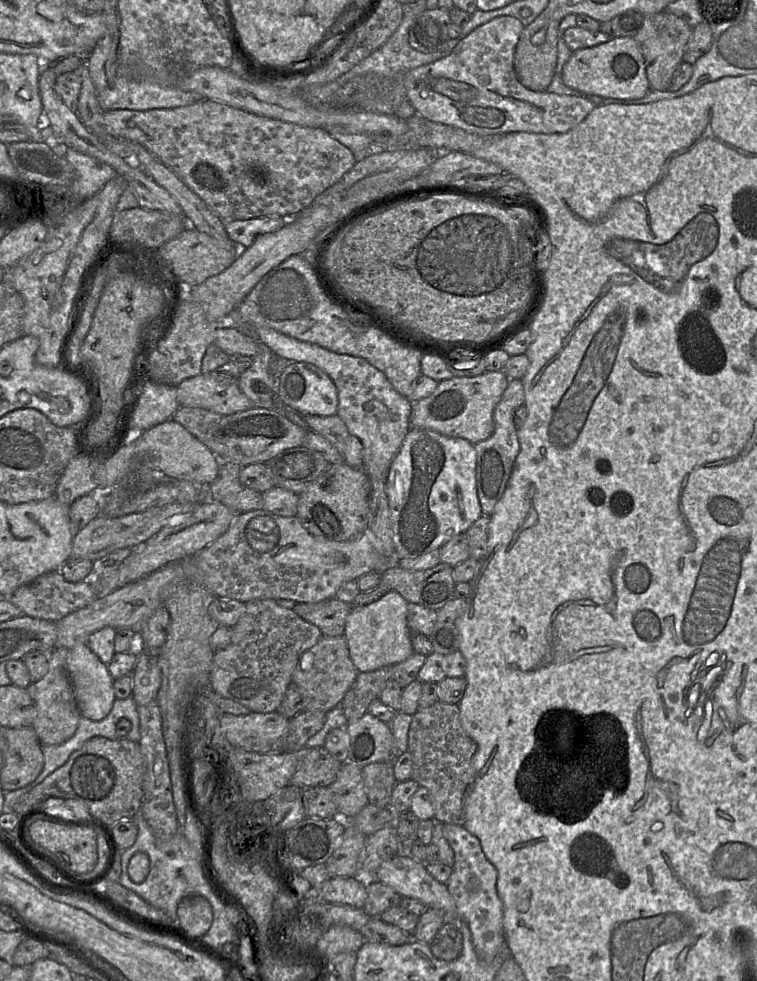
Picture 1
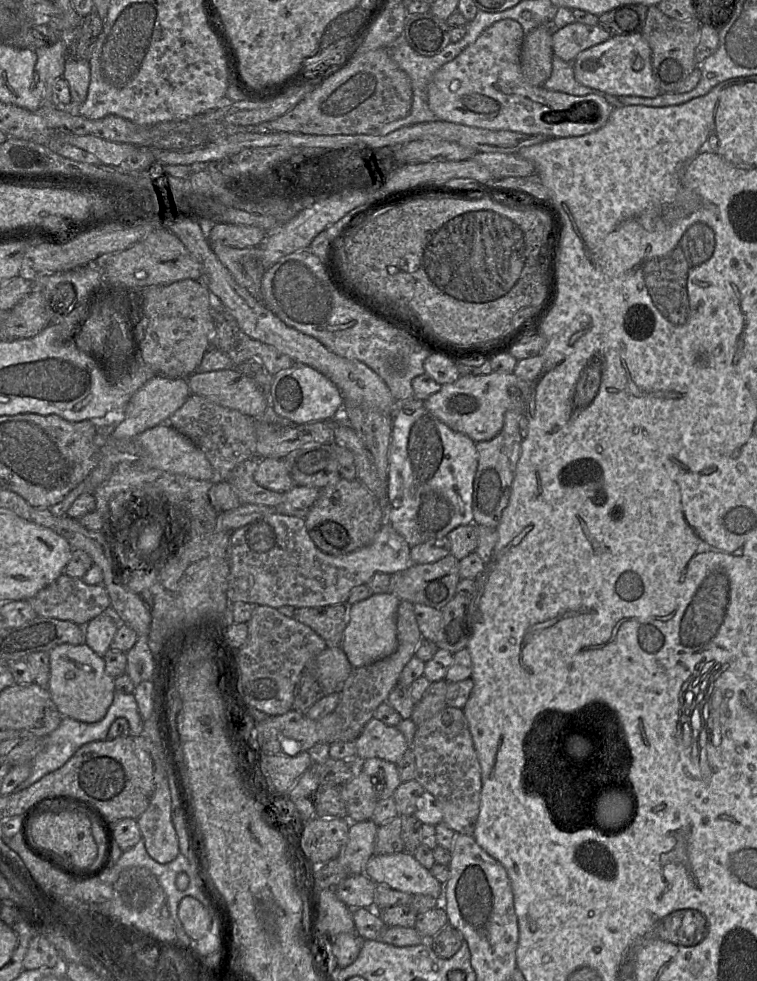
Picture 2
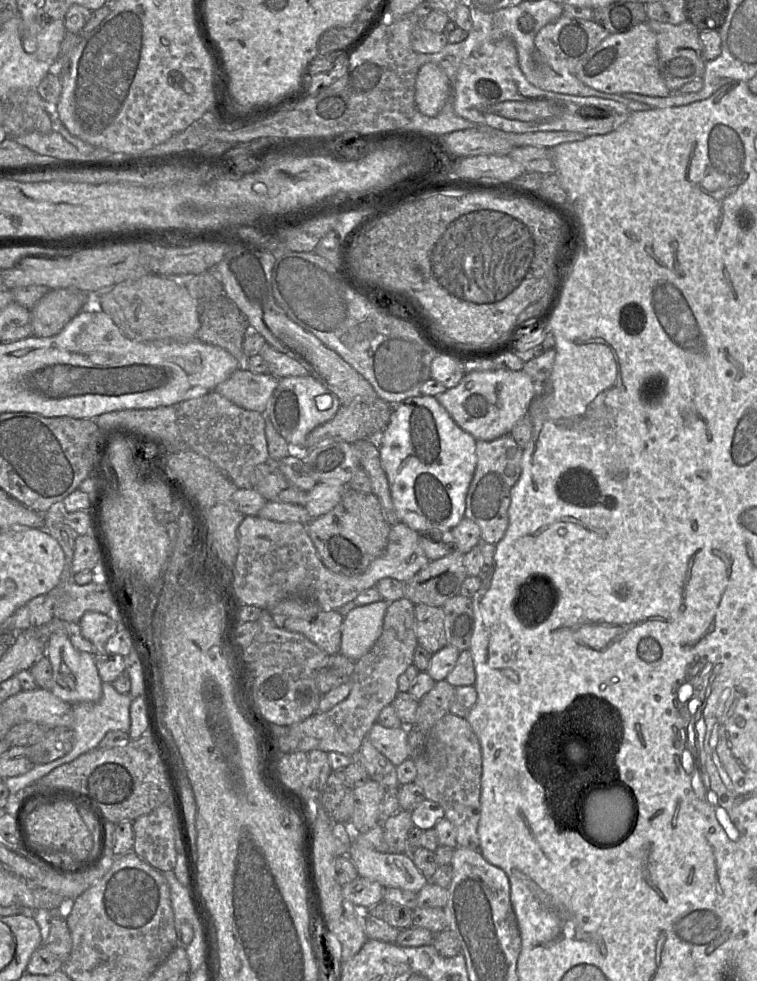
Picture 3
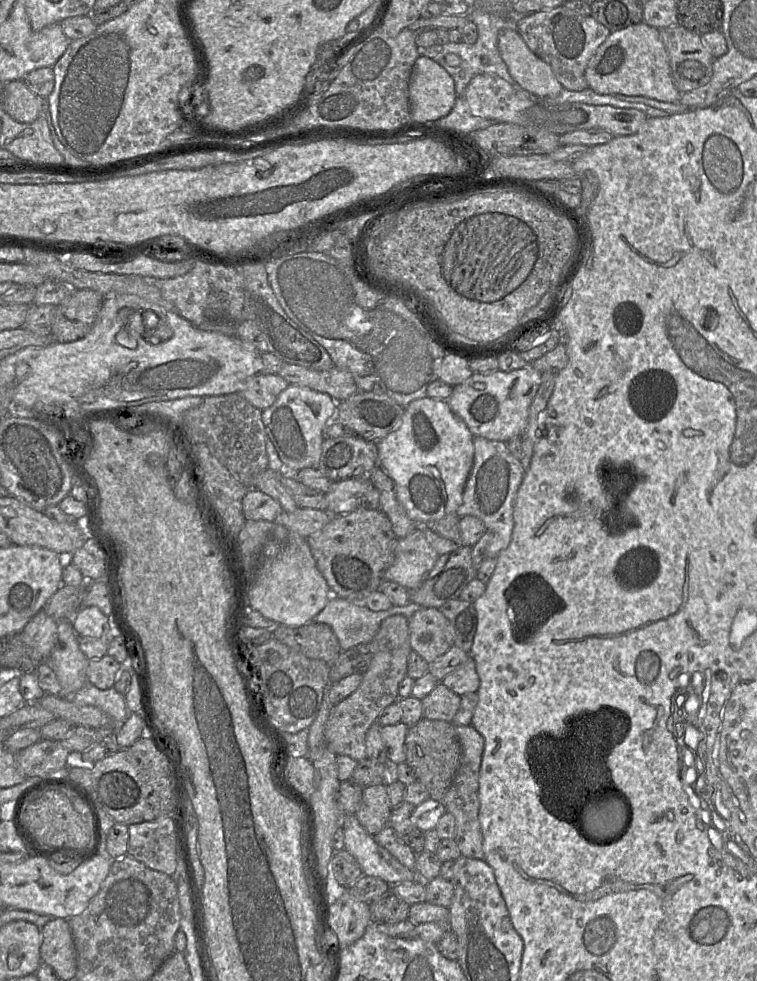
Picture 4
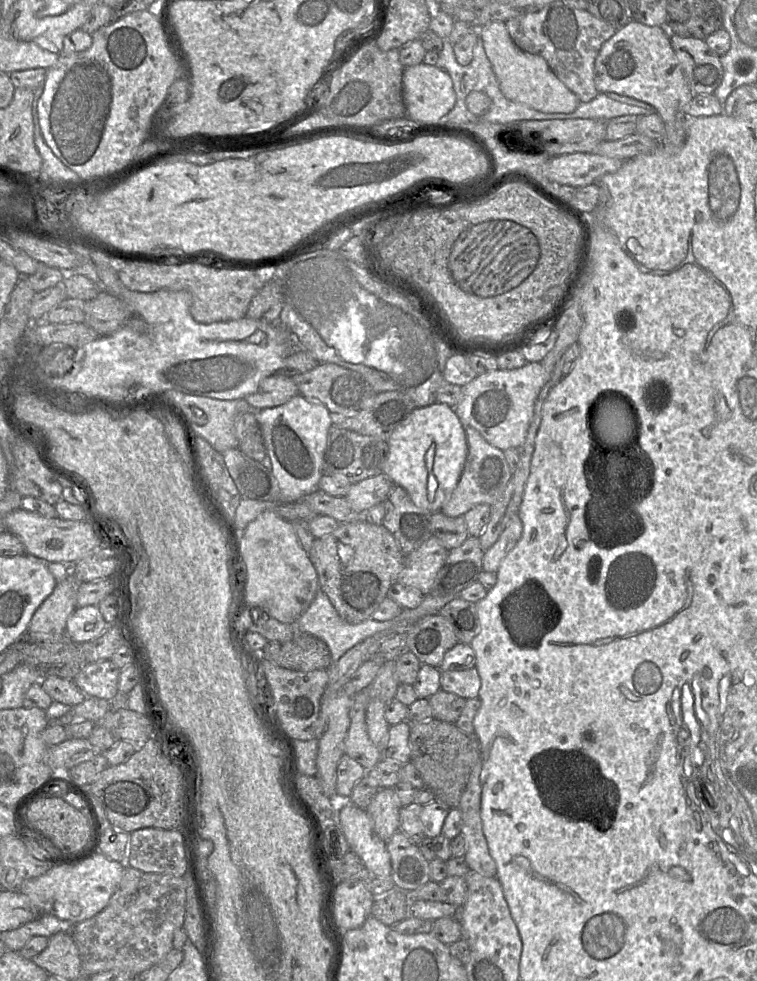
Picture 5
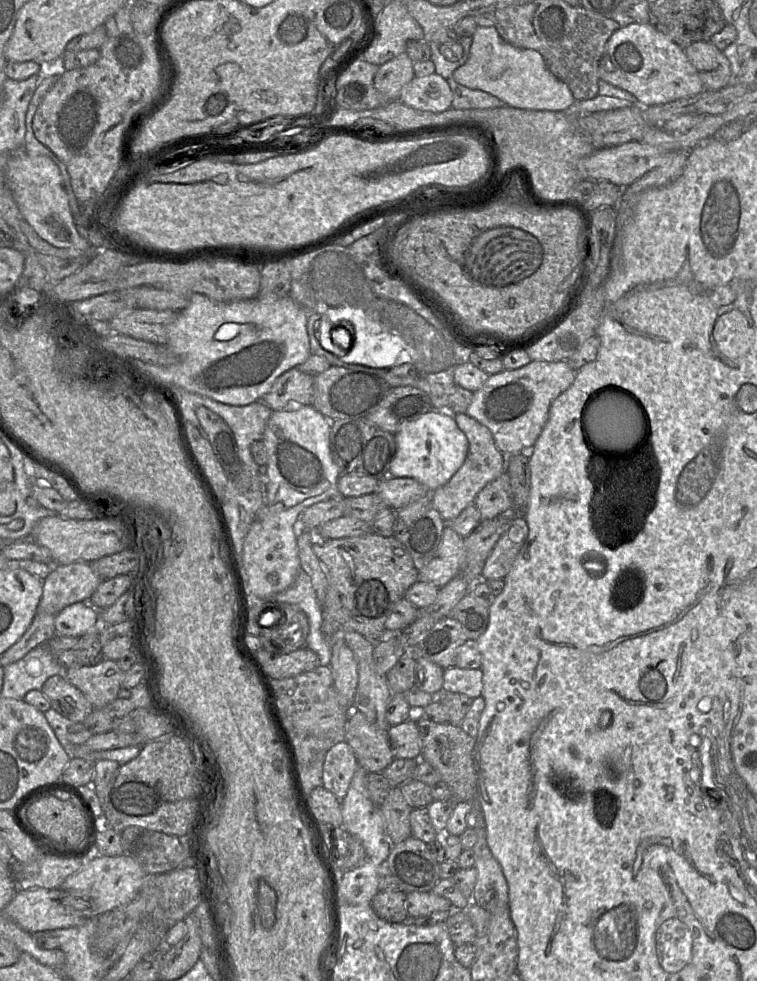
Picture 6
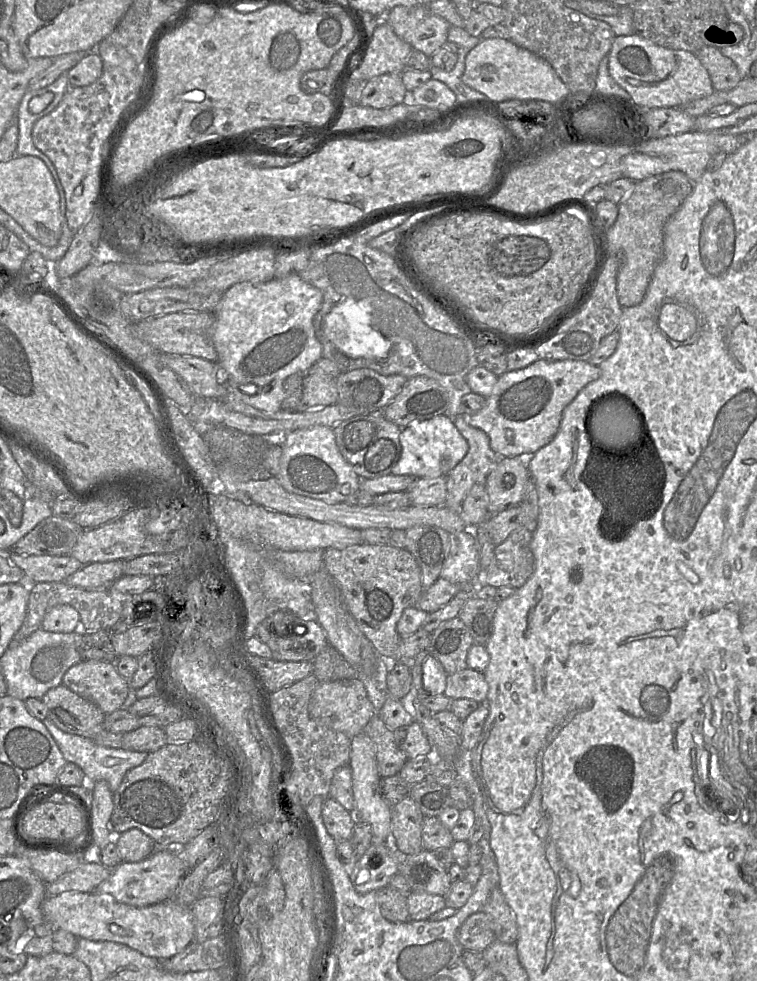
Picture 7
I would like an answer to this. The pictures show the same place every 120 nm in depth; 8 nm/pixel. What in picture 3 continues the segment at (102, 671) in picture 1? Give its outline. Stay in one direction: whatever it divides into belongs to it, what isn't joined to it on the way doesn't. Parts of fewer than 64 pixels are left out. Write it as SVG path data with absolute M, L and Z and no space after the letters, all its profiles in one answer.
M63 632L53 633L46 645L46 655L52 666L51 692L59 699L69 703L97 702L102 697L102 680L99 676L95 656L77 650Z

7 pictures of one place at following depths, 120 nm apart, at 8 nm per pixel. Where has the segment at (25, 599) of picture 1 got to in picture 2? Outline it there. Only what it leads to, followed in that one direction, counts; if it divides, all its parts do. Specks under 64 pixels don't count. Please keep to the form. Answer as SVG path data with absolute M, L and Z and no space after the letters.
M64 573L26 600L37 616L70 621L80 627L86 626L90 620L104 612L108 607L112 607L108 593L102 583L88 585L81 579L69 577Z

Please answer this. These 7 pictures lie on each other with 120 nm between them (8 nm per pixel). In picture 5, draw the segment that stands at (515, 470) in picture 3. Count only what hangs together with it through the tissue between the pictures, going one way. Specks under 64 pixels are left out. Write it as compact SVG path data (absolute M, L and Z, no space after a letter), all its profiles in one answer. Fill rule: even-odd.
M464 426L464 429L468 444L466 463L456 488L440 510L448 517L463 516L478 504L493 506L502 498L513 474L502 450L489 444L473 427ZM518 514L513 515L498 540L491 548L485 551L483 557L483 570L487 572L496 572L507 554L516 546L521 538L523 524Z

